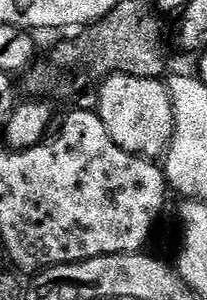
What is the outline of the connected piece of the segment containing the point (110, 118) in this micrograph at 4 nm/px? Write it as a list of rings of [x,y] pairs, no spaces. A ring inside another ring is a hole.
[[[113,72],[101,86],[99,113],[111,140],[138,158],[157,160],[169,149],[173,134],[173,110],[166,83],[155,78],[133,78]]]

